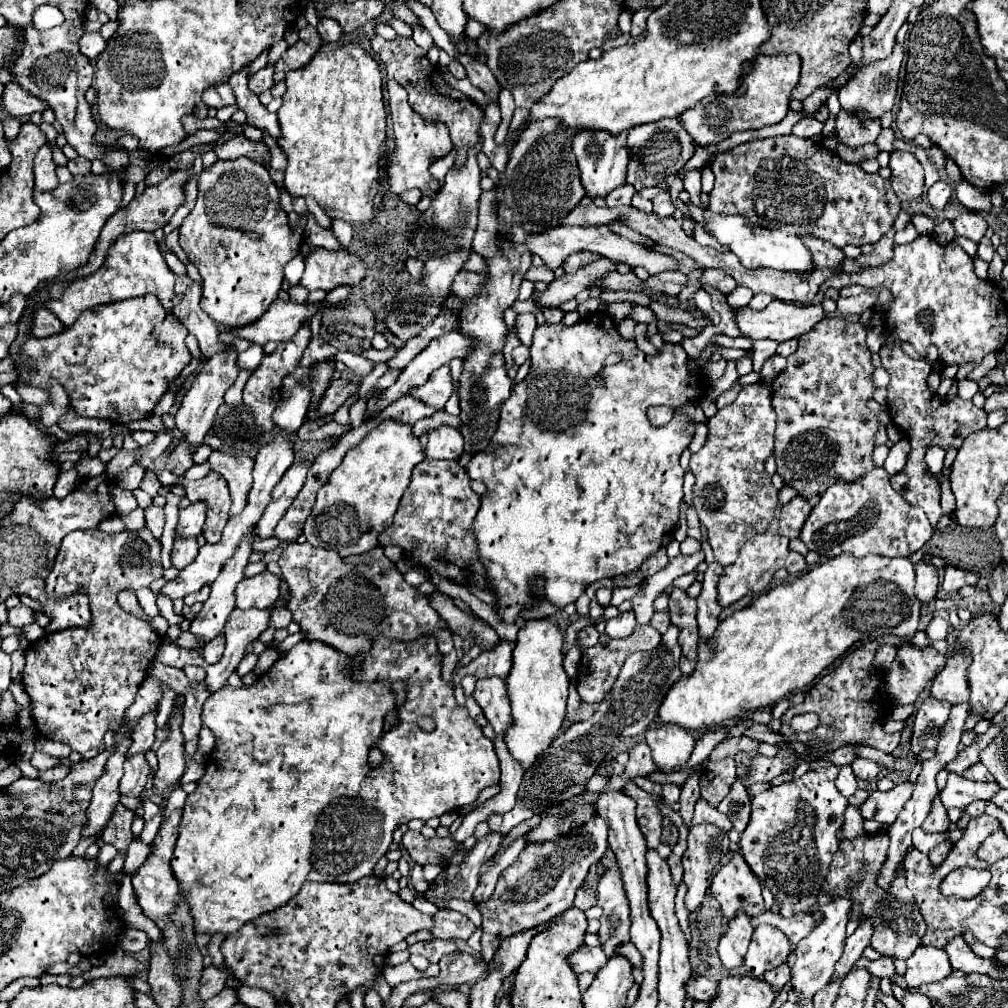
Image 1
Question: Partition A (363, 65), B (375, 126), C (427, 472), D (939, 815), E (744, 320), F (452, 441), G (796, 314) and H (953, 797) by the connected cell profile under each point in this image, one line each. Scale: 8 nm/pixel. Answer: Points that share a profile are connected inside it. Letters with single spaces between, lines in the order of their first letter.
A B
C
D
E G
F
H

